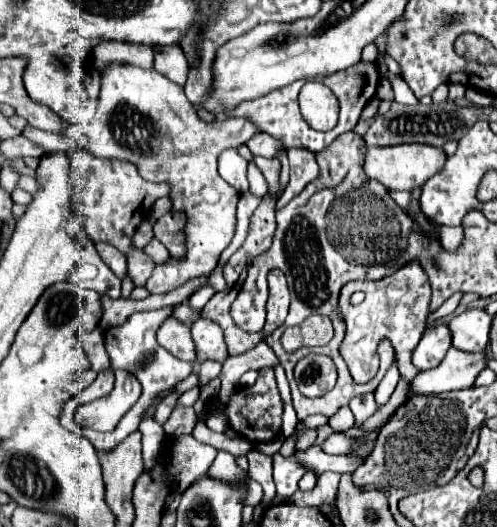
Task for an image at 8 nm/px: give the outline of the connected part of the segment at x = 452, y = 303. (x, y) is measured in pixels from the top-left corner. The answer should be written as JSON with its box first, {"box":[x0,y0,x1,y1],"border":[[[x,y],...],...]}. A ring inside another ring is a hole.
{"box":[427,293,461,323],"border":[[[455,293],[453,297],[449,297],[437,311],[433,311],[429,317],[427,317],[427,323],[431,323],[431,321],[437,321],[437,319],[441,319],[441,317],[445,317],[445,315],[449,315],[449,313],[453,313],[455,309],[457,309],[457,305],[459,305],[459,299],[461,299],[461,293]]]}

